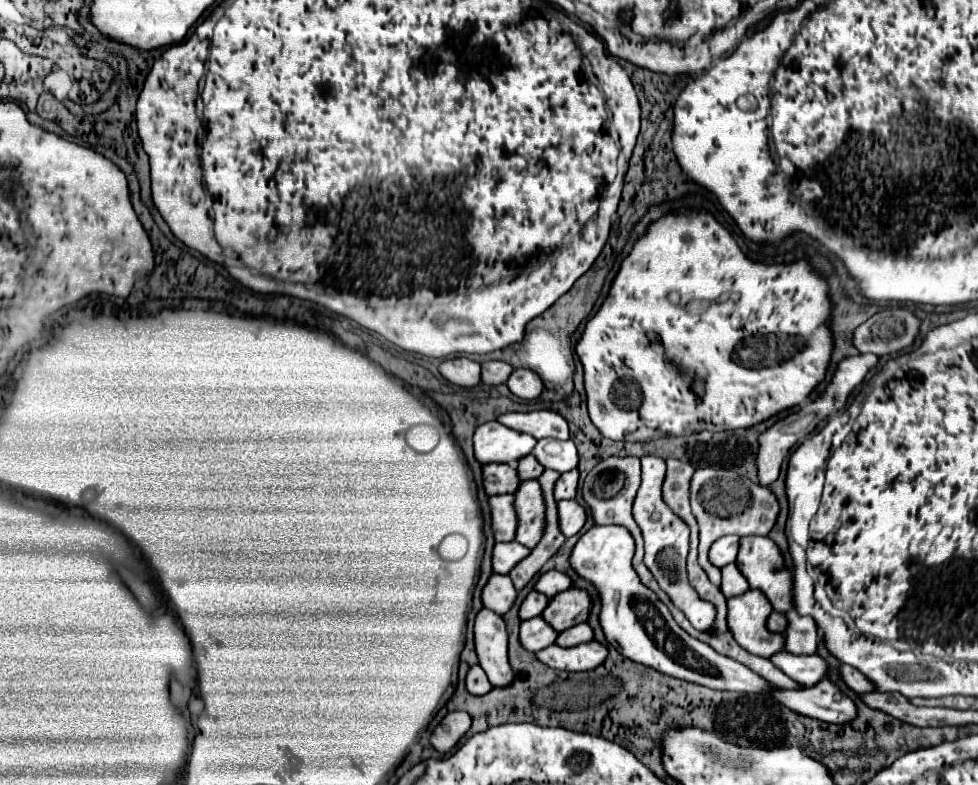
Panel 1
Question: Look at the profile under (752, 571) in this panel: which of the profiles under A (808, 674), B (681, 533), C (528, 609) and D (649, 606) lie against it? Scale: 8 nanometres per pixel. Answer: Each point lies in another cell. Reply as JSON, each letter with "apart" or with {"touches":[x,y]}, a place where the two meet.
{"A":"apart","B":"apart","C":"apart","D":"apart"}

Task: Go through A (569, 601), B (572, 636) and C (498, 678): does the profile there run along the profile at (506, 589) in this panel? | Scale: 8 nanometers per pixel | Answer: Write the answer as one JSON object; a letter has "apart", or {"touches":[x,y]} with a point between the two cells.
{"A":"apart","B":"apart","C":{"touches":[493,611]}}

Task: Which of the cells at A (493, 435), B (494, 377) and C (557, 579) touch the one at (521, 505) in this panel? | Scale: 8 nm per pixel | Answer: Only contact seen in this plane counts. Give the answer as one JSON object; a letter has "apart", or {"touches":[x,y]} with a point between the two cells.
{"A":"apart","B":"apart","C":"apart"}

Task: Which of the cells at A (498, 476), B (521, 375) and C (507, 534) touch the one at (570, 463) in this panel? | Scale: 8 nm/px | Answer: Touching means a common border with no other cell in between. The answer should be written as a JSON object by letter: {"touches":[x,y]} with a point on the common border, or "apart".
{"A":"apart","B":"apart","C":"apart"}

